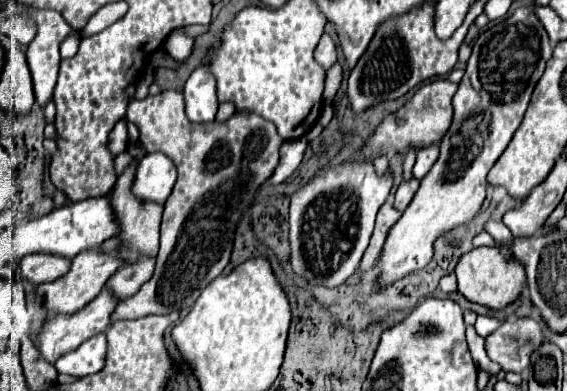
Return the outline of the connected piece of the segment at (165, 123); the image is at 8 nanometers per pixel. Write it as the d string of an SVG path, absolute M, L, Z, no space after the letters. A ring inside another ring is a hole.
M175 90L129 102L127 120L139 128L143 148L169 156L179 176L165 202L155 274L135 296L117 304L111 314L111 324L145 314L169 314L189 308L205 286L229 264L235 224L253 202L257 188L269 178L273 166L277 166L283 140L271 122L257 118L257 114L235 112L223 124L193 124L187 120L183 108L183 96ZM207 200L215 200L215 204L207 204Z

